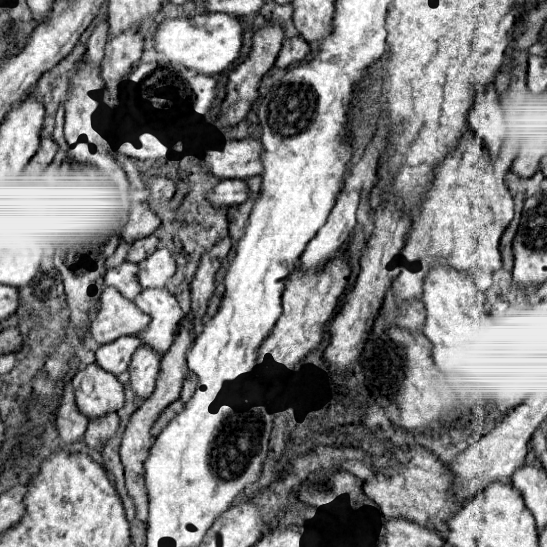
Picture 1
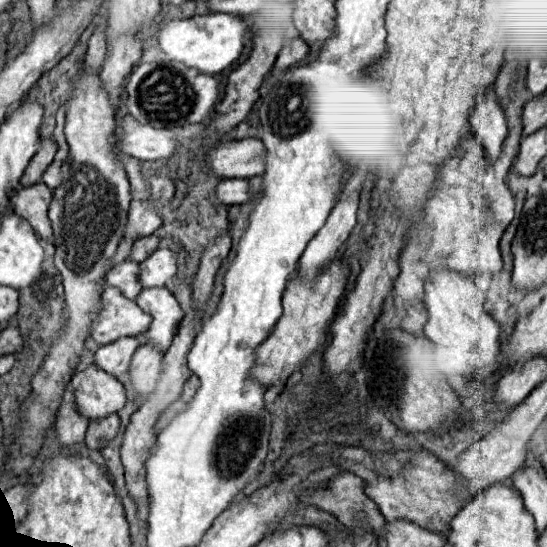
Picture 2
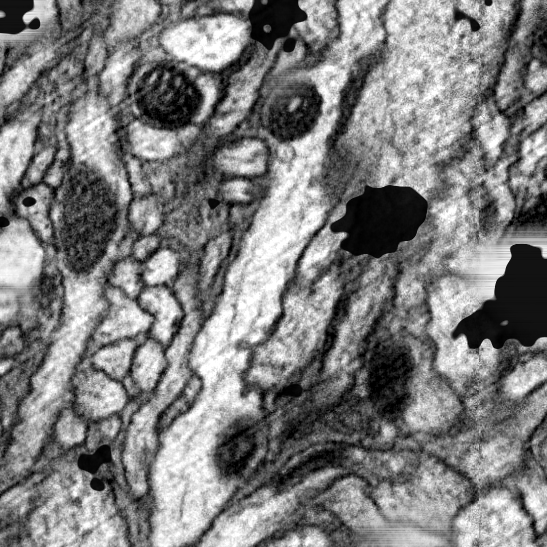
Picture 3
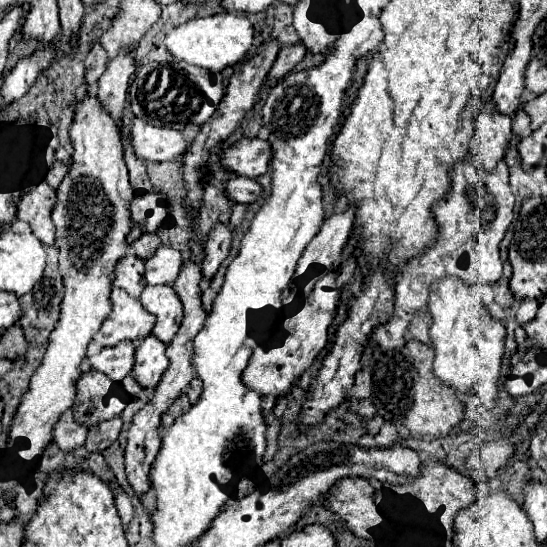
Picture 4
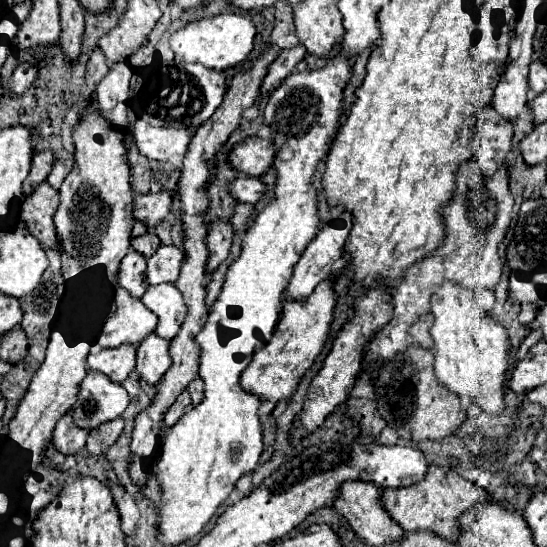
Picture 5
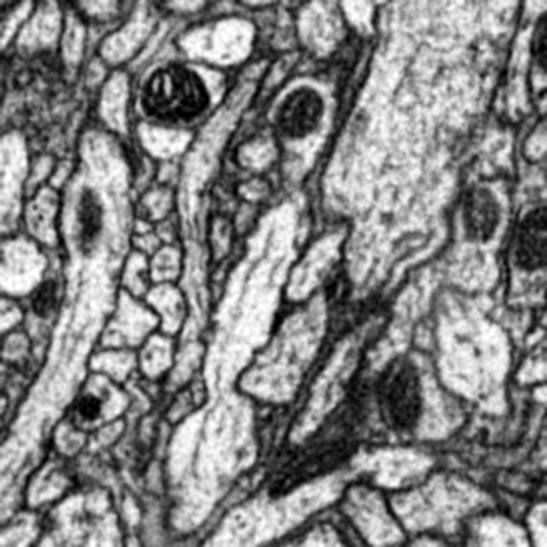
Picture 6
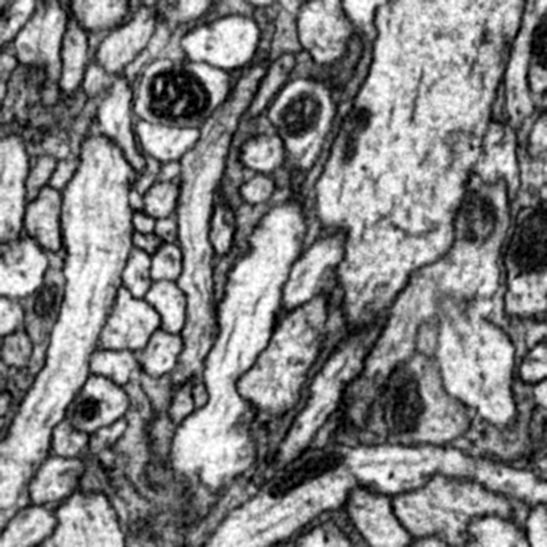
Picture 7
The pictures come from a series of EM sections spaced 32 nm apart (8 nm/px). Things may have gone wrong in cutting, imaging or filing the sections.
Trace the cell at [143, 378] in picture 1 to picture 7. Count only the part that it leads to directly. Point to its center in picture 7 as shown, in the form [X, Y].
[161, 357]

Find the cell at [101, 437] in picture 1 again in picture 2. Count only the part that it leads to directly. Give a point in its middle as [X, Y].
[100, 433]

